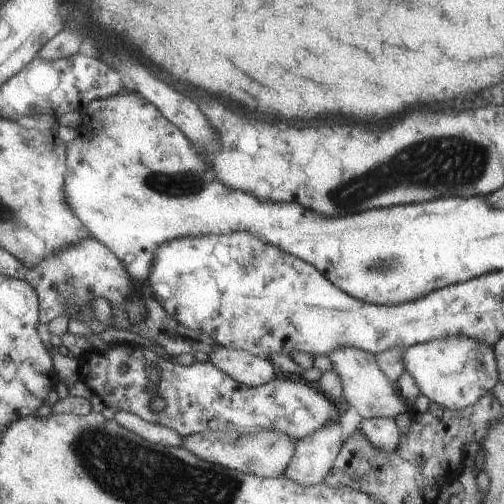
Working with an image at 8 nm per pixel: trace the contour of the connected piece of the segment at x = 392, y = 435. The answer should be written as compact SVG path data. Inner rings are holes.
M391 418L362 419L357 431L362 432L376 448L386 452L394 452L400 444L401 432L396 421Z

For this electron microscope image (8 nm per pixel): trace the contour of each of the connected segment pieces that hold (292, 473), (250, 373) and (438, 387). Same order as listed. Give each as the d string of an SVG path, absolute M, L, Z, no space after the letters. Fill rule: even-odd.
M324 424L314 434L297 440L296 453L284 476L302 486L324 483L342 446L342 424Z
M222 347L212 352L209 360L218 370L249 387L266 384L279 374L269 359L254 356L247 350Z
M448 336L409 346L402 356L402 364L426 398L452 410L473 405L500 380L494 348L464 336Z

